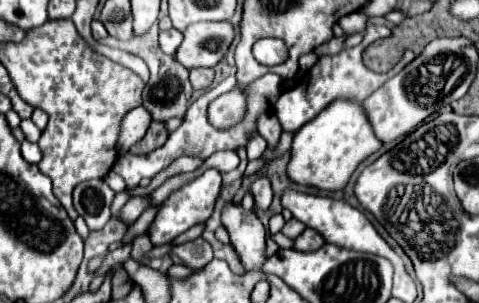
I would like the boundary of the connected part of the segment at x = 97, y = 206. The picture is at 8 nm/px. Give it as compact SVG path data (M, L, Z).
M104 180L80 182L74 188L74 208L86 220L90 230L100 230L110 218L110 202L114 192Z

